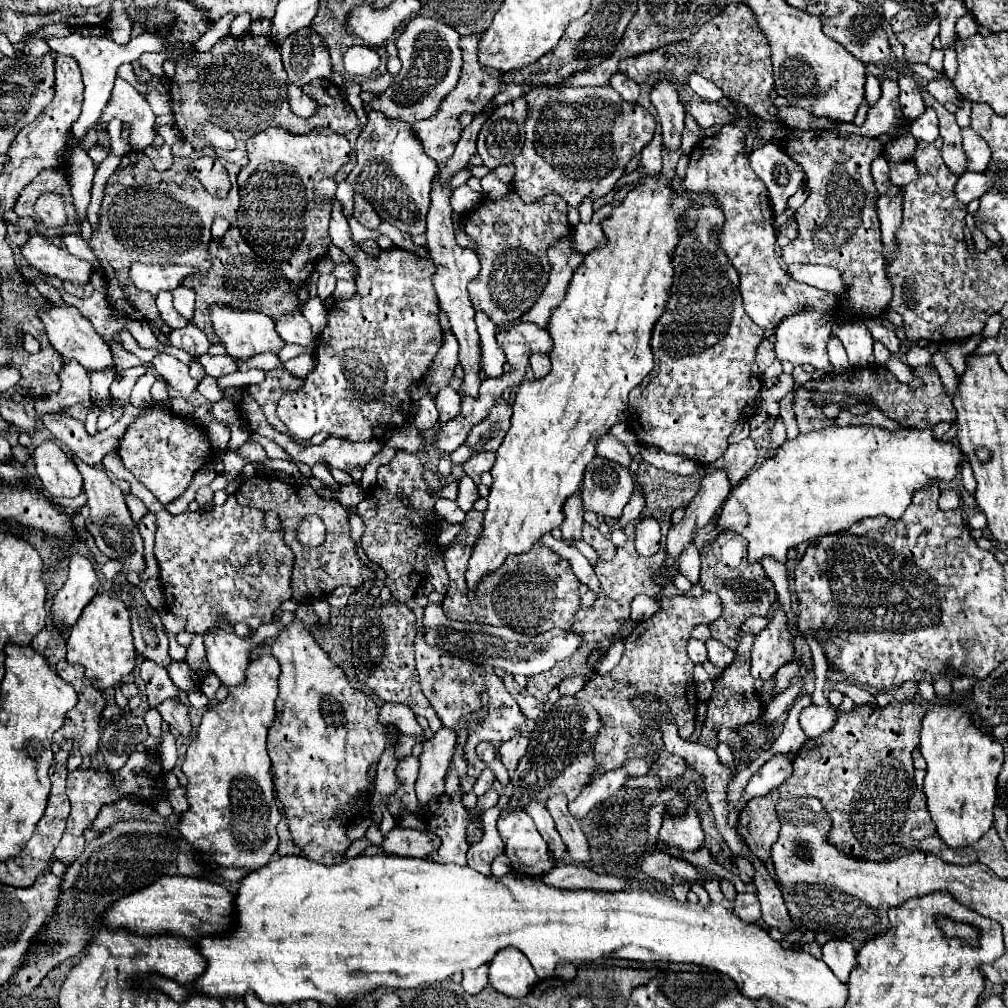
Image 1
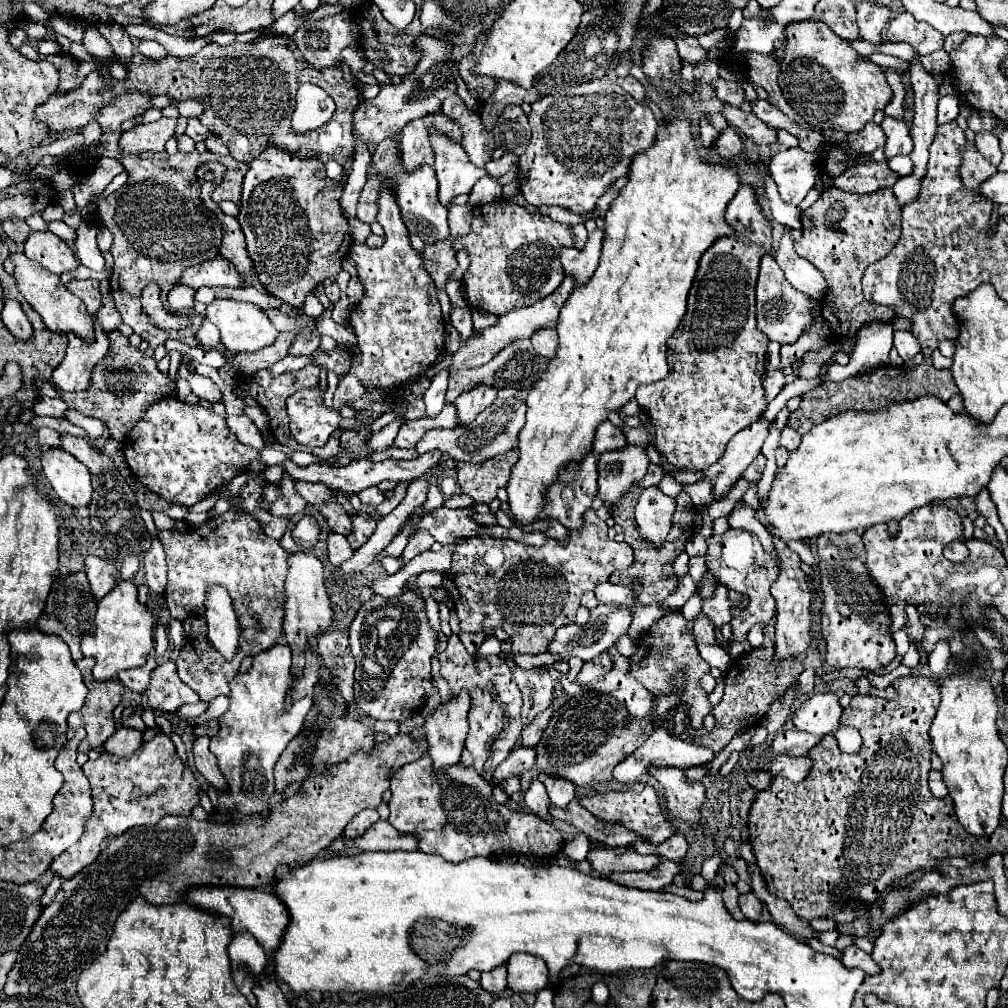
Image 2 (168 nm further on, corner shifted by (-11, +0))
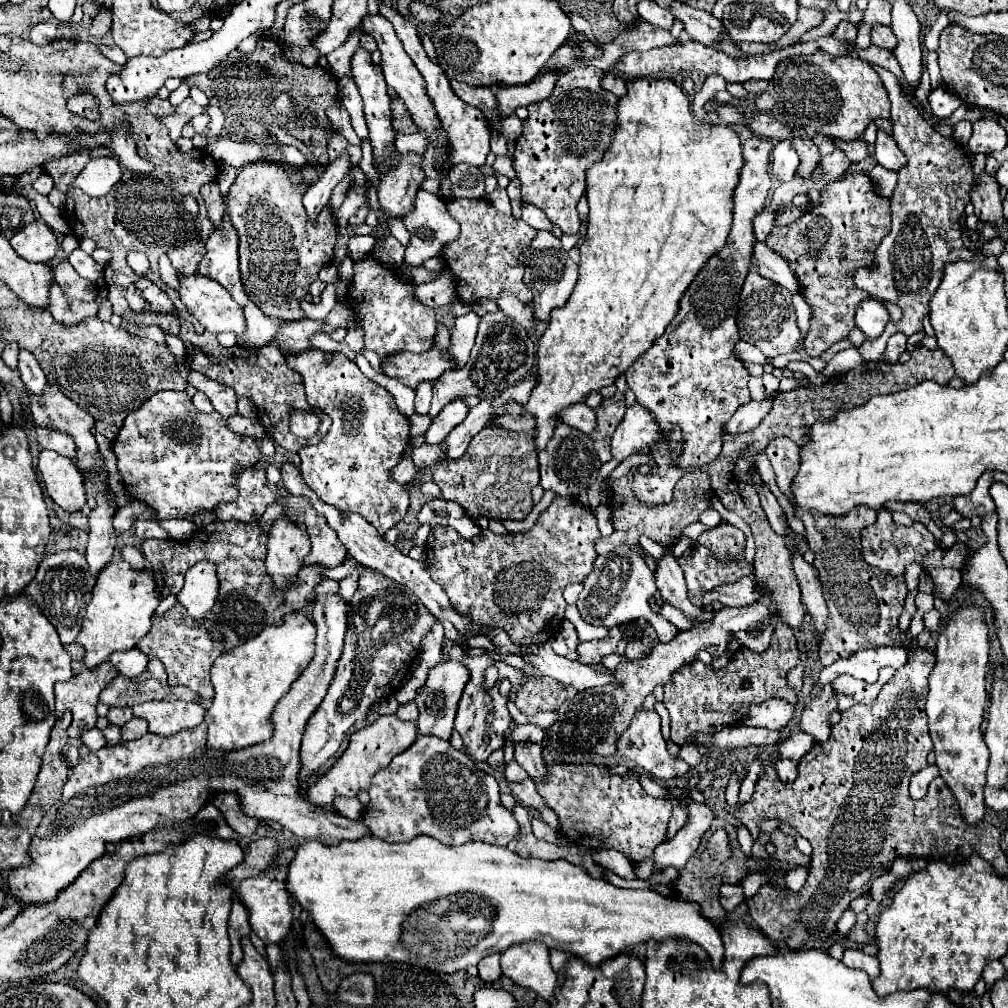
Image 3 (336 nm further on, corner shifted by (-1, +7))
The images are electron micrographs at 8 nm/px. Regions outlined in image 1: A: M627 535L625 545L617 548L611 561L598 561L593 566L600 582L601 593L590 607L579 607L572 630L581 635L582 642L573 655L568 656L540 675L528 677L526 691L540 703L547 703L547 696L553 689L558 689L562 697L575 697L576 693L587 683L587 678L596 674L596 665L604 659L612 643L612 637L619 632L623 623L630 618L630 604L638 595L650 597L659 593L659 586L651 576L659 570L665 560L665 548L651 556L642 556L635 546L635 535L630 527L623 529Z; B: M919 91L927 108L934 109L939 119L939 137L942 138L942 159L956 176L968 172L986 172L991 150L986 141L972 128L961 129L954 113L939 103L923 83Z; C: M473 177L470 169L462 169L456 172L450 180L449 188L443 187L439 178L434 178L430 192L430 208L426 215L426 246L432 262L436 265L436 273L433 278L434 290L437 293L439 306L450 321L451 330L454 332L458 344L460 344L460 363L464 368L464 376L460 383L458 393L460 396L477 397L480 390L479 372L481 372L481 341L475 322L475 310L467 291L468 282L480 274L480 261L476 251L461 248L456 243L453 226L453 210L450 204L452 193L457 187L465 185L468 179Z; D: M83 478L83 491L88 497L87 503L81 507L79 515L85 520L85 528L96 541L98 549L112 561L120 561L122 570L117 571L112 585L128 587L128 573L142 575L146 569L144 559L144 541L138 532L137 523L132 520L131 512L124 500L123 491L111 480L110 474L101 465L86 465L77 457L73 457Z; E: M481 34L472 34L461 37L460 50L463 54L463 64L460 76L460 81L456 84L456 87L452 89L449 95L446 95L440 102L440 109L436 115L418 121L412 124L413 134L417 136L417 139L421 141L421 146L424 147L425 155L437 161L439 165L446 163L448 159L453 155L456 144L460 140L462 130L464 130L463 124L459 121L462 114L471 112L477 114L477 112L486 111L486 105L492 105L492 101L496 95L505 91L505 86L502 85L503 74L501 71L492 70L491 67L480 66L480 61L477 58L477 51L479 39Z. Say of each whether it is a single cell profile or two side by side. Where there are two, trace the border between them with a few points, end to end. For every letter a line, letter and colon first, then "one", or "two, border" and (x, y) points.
A: two, border (586, 678), (582, 675), (571, 675), (565, 677), (557, 687)
B: two, border (961, 129), (961, 146), (966, 158), (965, 170)
C: one
D: one
E: one

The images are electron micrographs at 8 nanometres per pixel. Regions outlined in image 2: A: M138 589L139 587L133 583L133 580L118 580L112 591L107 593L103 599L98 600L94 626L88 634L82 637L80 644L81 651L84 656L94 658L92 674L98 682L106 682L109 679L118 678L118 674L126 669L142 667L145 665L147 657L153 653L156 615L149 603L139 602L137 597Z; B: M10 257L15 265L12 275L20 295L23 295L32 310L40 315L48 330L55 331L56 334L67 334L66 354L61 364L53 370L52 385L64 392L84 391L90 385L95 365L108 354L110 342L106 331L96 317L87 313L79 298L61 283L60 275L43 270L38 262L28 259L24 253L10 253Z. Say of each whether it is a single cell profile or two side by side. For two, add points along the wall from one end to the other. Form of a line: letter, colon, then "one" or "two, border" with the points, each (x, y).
A: one
B: two, border (93, 316), (91, 319), (93, 337), (90, 341), (86, 341), (71, 332), (67, 334)

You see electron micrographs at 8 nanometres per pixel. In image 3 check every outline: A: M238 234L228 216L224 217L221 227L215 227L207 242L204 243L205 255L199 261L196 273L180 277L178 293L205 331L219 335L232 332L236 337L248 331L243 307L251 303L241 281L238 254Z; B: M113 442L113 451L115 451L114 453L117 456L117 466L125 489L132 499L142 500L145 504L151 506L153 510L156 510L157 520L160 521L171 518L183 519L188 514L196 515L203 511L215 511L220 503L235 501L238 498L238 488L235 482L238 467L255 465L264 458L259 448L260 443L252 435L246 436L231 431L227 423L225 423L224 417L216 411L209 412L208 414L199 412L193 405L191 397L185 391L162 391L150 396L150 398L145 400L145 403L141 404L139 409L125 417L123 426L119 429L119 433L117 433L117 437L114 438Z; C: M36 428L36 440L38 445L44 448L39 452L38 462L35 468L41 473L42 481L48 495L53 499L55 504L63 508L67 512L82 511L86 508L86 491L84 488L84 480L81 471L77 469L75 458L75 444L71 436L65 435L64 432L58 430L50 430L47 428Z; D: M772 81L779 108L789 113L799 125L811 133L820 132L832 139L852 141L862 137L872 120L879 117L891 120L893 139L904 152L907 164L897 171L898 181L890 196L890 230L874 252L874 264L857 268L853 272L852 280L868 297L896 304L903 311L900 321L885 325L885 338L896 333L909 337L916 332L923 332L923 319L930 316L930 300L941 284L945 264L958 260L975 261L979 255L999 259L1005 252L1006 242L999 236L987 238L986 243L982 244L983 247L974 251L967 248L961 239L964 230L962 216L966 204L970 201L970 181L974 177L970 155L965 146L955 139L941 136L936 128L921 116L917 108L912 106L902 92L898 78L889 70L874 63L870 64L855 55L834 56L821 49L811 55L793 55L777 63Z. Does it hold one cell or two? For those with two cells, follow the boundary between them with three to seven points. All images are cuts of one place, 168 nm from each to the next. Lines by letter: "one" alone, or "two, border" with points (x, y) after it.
A: two, border (195, 273), (205, 275), (220, 283), (242, 307)
B: one
C: two, border (44, 449), (52, 449), (73, 459)
D: two, border (872, 64), (871, 66), (880, 78), (888, 97), (890, 118)

